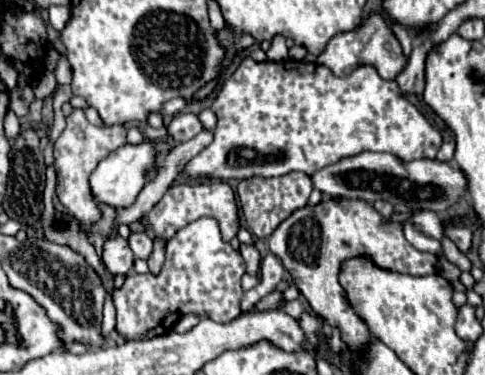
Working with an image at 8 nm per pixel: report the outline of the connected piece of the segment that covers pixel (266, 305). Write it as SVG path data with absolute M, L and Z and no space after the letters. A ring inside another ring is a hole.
M273 291L273 293L269 293L267 297L263 297L263 299L257 303L257 309L259 309L259 311L279 309L281 305L283 305L281 293L279 293L279 291Z

